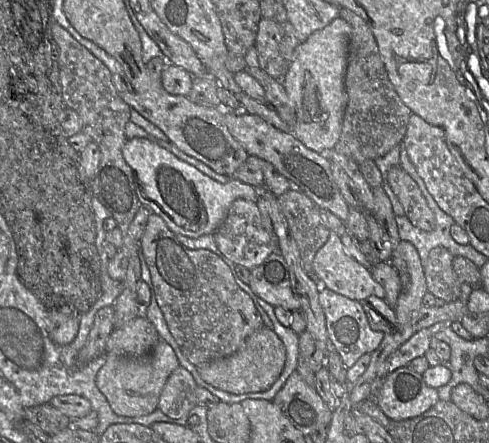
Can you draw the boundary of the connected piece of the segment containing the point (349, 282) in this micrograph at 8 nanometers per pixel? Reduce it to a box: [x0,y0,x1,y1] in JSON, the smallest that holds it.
[312,230,385,301]

